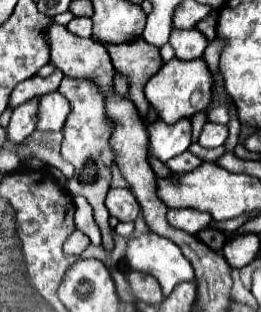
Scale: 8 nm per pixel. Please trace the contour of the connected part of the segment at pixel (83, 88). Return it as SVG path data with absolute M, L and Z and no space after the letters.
M64 78L58 92L68 98L70 102L70 114L68 120L62 128L64 132L64 142L62 142L62 158L74 164L76 176L74 180L68 180L66 188L74 196L84 196L88 204L94 208L94 220L100 226L102 232L102 244L104 248L112 248L112 236L110 236L110 226L108 226L108 210L104 206L104 198L110 190L110 166L114 162L114 154L108 146L110 138L110 122L106 116L106 104L104 96L98 92L98 86L90 80L74 80L74 78Z

